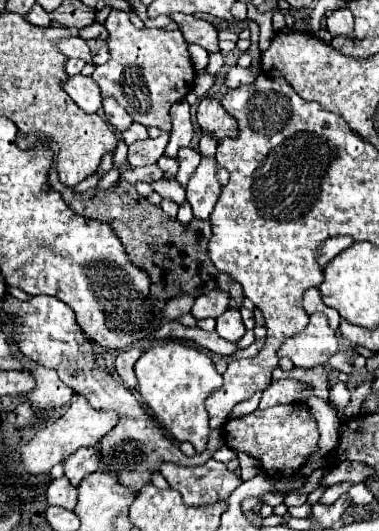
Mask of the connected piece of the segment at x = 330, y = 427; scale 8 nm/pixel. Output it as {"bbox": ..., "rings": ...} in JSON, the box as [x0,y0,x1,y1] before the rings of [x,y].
{"bbox":[301,397,341,475],"rings":[[[309,397],[305,403],[307,403],[311,415],[315,415],[317,425],[319,425],[319,433],[321,433],[319,453],[315,453],[315,457],[311,457],[311,461],[307,461],[307,465],[303,465],[303,469],[301,469],[301,475],[311,475],[313,469],[327,465],[331,449],[335,449],[337,439],[339,439],[341,421],[337,417],[337,411],[329,403],[325,403],[323,399]]]}

